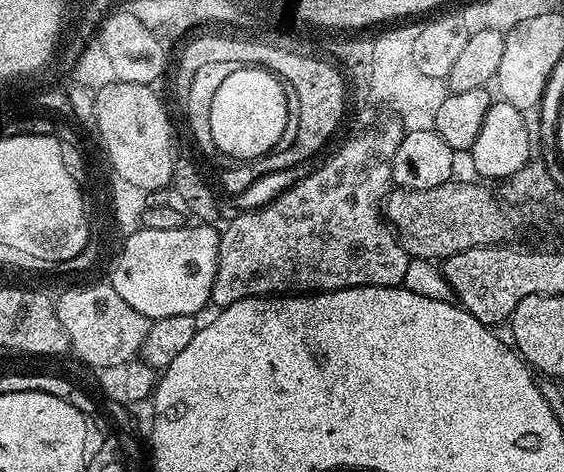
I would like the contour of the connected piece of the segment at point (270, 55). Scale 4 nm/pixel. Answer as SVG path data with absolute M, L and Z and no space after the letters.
M274 45L271 49L259 47L259 61L254 66L272 71L287 88L288 98L292 99L289 111L298 122L298 134L293 145L280 152L275 151L275 159L271 159L271 168L275 173L282 173L313 158L327 142L336 138L332 127L339 119L339 108L343 103L342 84L336 74L339 68L335 63L323 59L315 55L302 55L299 51L286 51L281 45Z

